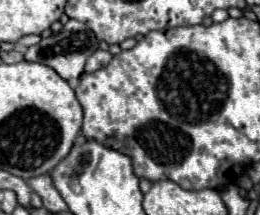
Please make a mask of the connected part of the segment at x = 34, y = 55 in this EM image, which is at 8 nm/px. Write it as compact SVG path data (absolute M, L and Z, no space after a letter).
M68 20L58 34L42 38L36 46L30 46L24 58L28 62L50 66L64 80L76 80L84 72L88 56L96 50L98 38L94 32L78 20Z

